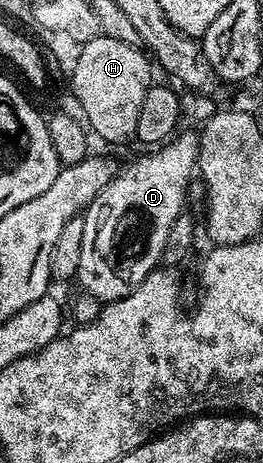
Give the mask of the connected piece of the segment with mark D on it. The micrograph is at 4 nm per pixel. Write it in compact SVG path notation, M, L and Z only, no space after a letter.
M179 131L177 135L173 137L169 142L163 143L161 147L159 147L157 150L150 150L147 152L150 152L147 154L147 156L138 156L135 158L134 161L131 162L130 165L127 166L126 169L115 171L114 176L112 179L108 182L108 186L104 186L104 190L100 190L100 194L96 194L96 198L92 203L89 204L88 207L86 207L86 211L84 215L82 216L82 221L84 222L84 242L80 242L80 266L78 267L78 275L76 277L77 283L82 283L82 286L80 286L82 292L87 292L88 294L92 294L95 296L97 300L101 300L103 302L109 302L112 300L119 300L120 298L124 298L128 294L132 294L132 290L136 290L136 286L140 286L140 282L144 282L144 278L148 278L148 274L150 272L155 271L159 267L160 261L162 259L162 251L164 250L164 242L168 242L168 230L172 230L172 222L176 222L176 218L178 216L183 215L184 208L182 208L182 188L186 187L190 182L190 175L195 175L196 169L198 167L198 138L199 133L197 131L194 132L182 132Z

